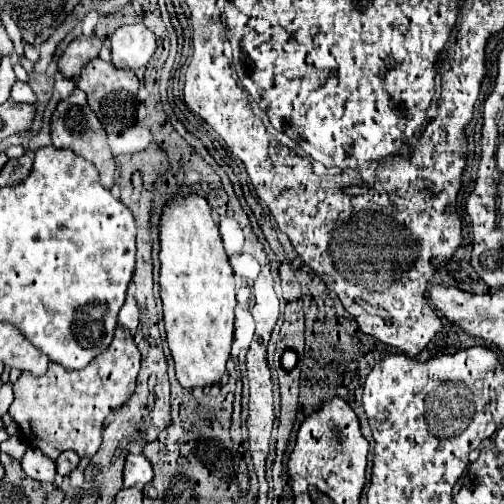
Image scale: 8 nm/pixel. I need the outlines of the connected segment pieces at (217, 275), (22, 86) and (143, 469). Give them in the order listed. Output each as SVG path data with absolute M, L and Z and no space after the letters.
M175 195L165 201L159 243L163 321L177 381L187 389L213 385L221 379L231 351L235 281L207 199L201 195Z
M17 81L12 86L10 97L16 102L36 103L37 98L27 83Z
M129 453L125 459L125 469L123 469L123 481L125 487L133 485L147 485L153 479L153 469L151 463L143 455L133 455Z

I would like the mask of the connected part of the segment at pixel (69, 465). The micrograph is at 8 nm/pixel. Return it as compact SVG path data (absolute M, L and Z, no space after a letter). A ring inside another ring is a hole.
M63 451L55 461L57 473L65 477L77 467L77 463L79 463L79 455L75 451Z

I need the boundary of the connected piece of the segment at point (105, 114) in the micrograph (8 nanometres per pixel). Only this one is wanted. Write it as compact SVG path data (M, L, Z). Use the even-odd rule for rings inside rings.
M97 57L97 59L89 61L81 69L81 75L77 79L73 79L73 81L75 81L75 85L79 89L83 89L87 93L89 107L101 119L101 123L103 123L103 127L105 127L105 131L109 135L115 135L111 131L125 131L125 129L129 129L137 121L137 107L139 107L137 89L139 89L139 81L137 81L133 71L115 69L111 63L101 61ZM107 95L111 95L111 97L107 97ZM113 117L119 117L119 119L113 119Z

